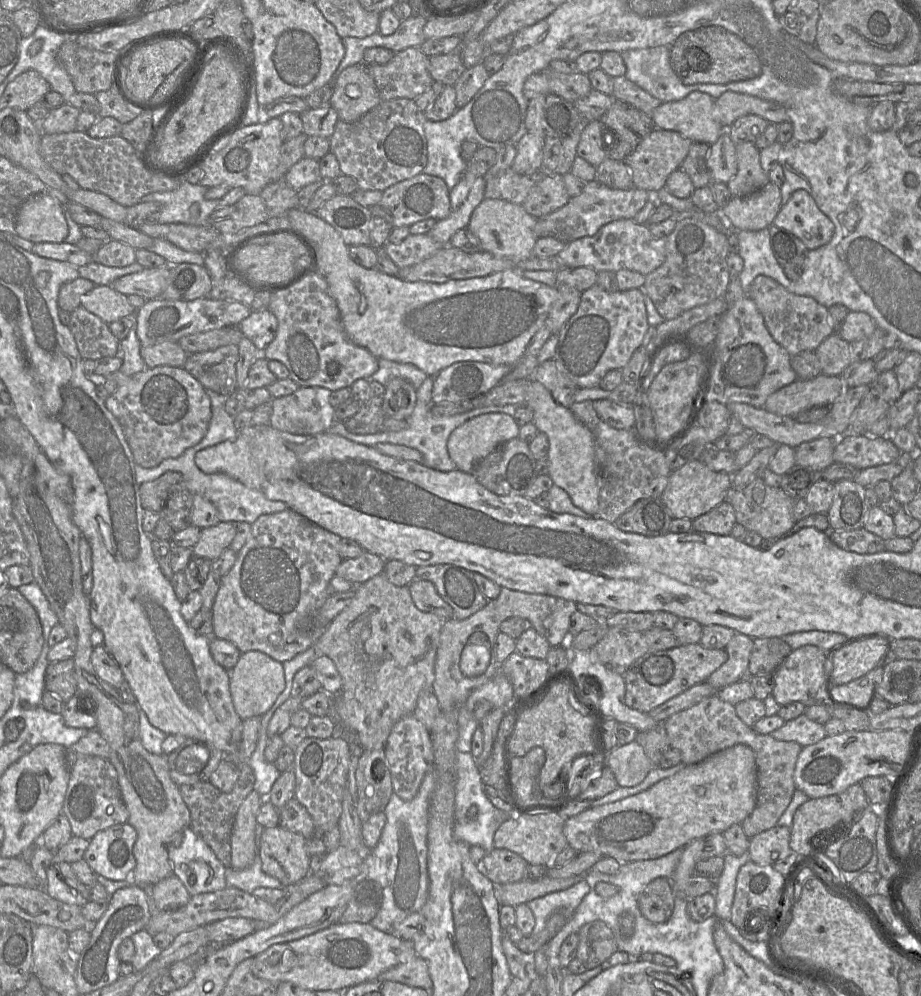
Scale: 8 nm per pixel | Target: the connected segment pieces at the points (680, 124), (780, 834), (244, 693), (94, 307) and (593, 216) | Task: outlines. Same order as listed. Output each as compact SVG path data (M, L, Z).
M694 91L681 100L662 103L651 112L650 116L658 129L675 131L692 142L712 145L726 130L712 117L714 101L715 99L709 94Z
M779 825L757 834L749 841L750 861L760 866L773 866L795 853L789 845L790 835L789 827Z
M260 651L242 653L237 664L230 670L230 693L234 709L244 721L263 716L285 689L283 664Z
M111 285L95 286L82 296L81 305L107 324L136 313L126 295L116 291Z
M594 180L586 183L581 194L570 198L565 206L537 219L534 234L537 238L554 237L566 243L582 237L593 236L602 226L610 222L634 219L652 198L651 193L642 189L635 187L629 190L612 189Z

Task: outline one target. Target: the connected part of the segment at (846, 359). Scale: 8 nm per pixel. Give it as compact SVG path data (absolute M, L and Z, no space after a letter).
M836 333L827 337L815 353L824 375L840 376L851 364L850 344Z

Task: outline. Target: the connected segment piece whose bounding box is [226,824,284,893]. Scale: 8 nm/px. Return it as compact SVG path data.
M257 825L255 832L255 856L250 867L244 870L234 870L228 868L226 873L227 886L241 889L252 893L257 888L284 888L282 883L264 873L262 870L262 861L260 857L260 842L263 829L265 827Z

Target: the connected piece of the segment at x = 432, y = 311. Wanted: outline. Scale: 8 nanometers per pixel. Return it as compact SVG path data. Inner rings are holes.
M297 207L286 214L291 227L299 230L312 242L317 252L319 273L327 281L329 293L337 303L343 329L349 340L367 349L378 359L411 364L429 377L436 376L443 369L461 361L514 367L525 355L533 336L545 324L550 309L558 298L556 286L527 279L516 269L445 283L403 281L397 276L355 263L349 256L349 246L340 234L315 212Z

